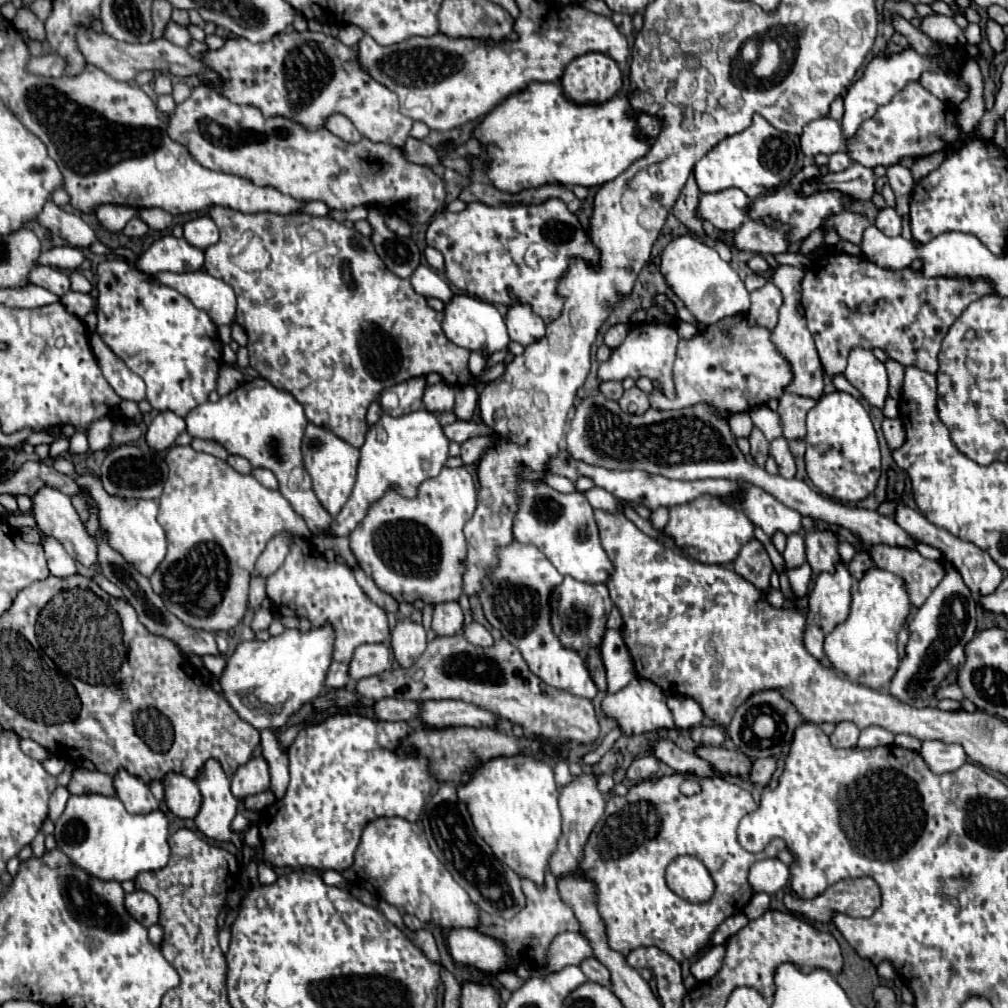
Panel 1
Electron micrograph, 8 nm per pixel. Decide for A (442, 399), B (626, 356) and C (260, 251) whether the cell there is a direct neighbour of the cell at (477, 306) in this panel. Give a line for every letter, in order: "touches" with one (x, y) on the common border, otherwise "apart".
A: apart
B: apart
C: touches (448, 338)

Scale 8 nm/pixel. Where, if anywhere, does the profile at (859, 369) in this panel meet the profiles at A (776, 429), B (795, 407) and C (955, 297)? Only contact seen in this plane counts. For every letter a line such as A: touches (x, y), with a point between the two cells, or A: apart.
A: apart
B: apart
C: touches (850, 352)

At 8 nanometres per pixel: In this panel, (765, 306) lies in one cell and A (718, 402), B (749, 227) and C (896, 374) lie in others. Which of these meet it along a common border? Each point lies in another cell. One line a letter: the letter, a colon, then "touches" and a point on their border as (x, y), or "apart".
A: touches (756, 325)
B: apart
C: apart

